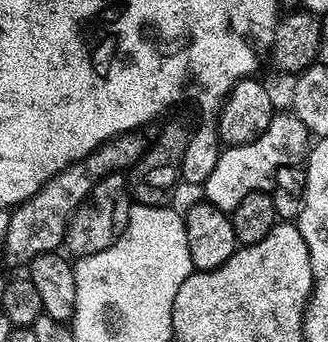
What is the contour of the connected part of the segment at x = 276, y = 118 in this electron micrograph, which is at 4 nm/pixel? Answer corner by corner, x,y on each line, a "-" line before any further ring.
292,111
273,112
270,127
266,127
266,131
262,131
254,143
242,143
242,147
230,145
221,152
214,171
202,185
203,200
231,214
232,209
246,199
246,195
271,190
278,167
300,165
307,158
309,148
310,134
302,121

